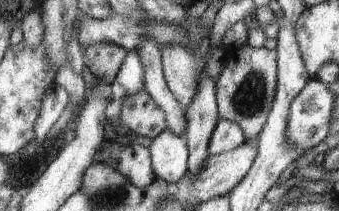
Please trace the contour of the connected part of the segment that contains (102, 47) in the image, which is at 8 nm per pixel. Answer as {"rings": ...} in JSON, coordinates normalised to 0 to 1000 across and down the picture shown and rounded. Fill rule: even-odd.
{"rings":[[[274,209],[254,223],[248,256],[248,318],[298,389],[330,398],[339,384],[363,284],[372,280],[375,237],[333,209]]]}

